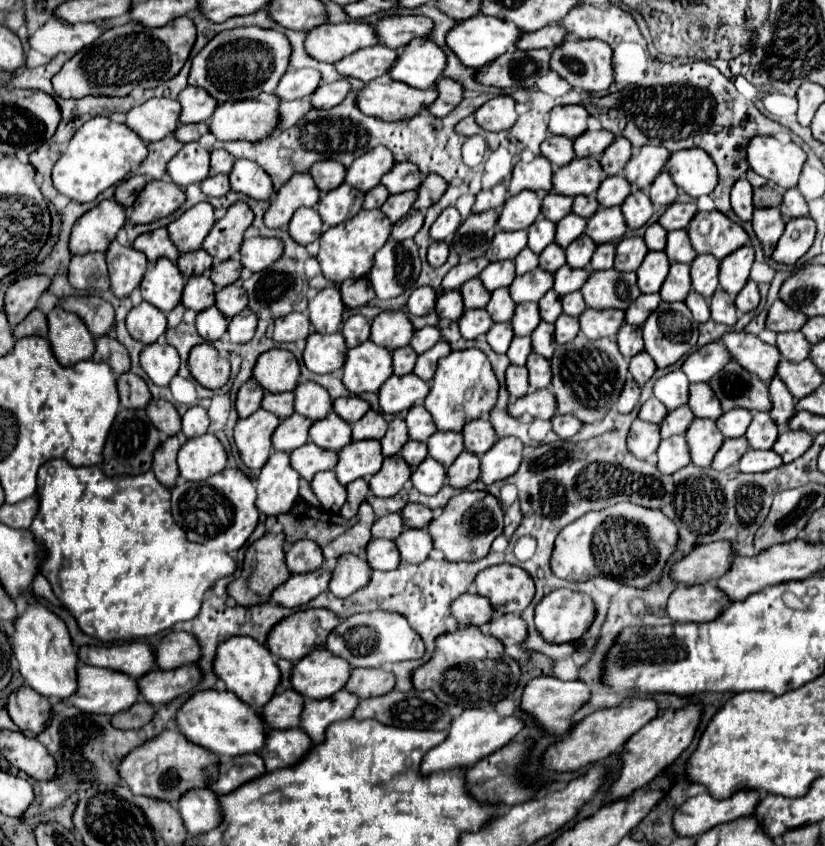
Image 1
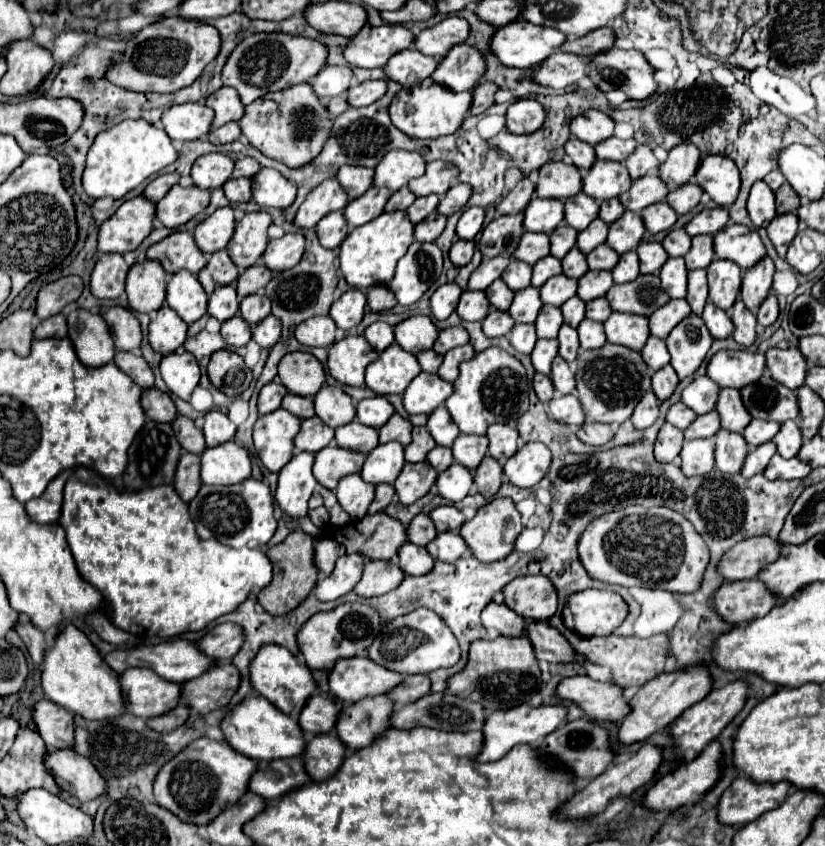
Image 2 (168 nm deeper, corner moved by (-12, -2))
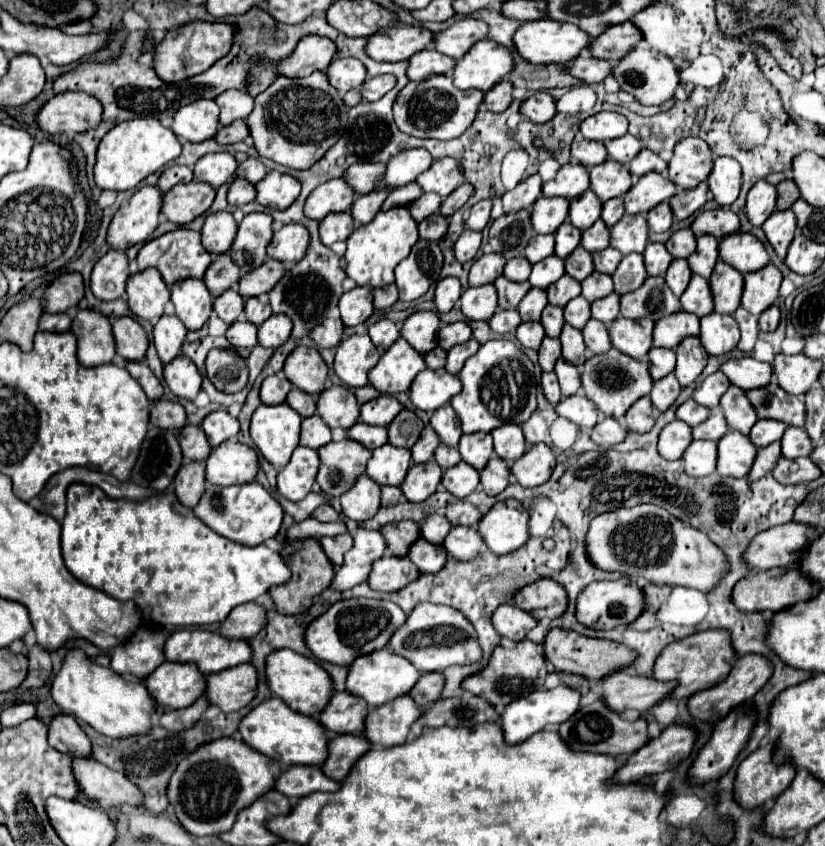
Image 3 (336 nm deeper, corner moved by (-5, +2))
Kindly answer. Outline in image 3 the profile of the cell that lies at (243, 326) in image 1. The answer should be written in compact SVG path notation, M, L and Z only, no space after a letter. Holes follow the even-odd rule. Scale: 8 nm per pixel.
M273 314L259 326L259 344L265 348L283 346L289 340L291 330L293 330L291 318L287 318L285 314Z

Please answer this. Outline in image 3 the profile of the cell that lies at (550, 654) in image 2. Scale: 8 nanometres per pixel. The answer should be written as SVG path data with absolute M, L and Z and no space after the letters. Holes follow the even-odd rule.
M553 628L545 638L545 656L555 666L557 672L577 674L577 676L583 676L587 680L603 680L609 674L633 664L637 658L637 652L619 644L619 642L613 642L613 640L587 638L587 636L577 634L573 630Z

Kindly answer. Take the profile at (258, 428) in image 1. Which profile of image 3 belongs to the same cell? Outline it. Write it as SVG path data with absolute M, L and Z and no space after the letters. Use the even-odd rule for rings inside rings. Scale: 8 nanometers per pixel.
M261 404L251 420L251 438L257 444L259 452L277 468L283 468L291 452L299 446L299 426L301 426L301 416L289 406L289 404L277 404L277 406L265 406Z

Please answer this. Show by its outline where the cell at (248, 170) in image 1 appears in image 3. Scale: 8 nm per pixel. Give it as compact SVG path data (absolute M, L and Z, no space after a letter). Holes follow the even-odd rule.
M273 170L267 174L267 178L257 182L255 188L257 188L257 202L261 206L271 210L285 210L297 200L301 192L301 182L295 176Z

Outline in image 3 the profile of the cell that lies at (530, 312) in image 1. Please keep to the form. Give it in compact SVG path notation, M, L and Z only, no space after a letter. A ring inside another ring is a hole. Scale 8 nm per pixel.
M549 304L549 306L543 310L541 324L543 324L547 336L559 338L559 336L561 336L561 330L563 330L563 324L565 324L565 320L563 320L563 308Z

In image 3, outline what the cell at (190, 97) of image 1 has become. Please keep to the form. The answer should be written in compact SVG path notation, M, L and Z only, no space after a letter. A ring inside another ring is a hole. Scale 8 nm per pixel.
M227 90L215 98L221 108L221 124L229 126L237 118L247 118L253 110L253 98L243 90Z

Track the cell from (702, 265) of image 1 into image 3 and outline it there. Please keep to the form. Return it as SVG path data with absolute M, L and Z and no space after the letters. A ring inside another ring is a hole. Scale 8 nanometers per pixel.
M723 260L717 262L711 278L711 292L715 300L715 310L721 314L733 314L741 306L743 294L743 274Z

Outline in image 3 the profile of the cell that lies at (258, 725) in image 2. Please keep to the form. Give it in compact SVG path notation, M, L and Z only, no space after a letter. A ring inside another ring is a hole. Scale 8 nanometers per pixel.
M281 698L265 700L257 708L253 708L241 720L239 734L251 748L281 762L283 766L295 766L295 764L321 766L321 762L325 762L327 744L329 744L327 730L321 726L319 720L305 716L305 714L297 714L295 710L285 706L285 702L281 702Z

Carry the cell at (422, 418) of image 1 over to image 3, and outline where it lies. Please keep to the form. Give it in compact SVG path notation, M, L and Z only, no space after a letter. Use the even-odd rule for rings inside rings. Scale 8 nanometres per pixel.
M441 406L431 418L431 426L439 434L439 438L445 446L457 446L457 442L463 434L461 422L457 422L457 414L451 406Z

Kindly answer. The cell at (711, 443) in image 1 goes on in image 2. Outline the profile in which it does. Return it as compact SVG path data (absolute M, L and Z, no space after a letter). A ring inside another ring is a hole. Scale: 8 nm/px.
M720 430L716 434L716 470L724 474L736 474L742 468L748 444L740 432Z

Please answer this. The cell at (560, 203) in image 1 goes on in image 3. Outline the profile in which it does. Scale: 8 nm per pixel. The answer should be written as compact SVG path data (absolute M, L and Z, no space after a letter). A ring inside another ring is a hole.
M587 190L581 194L581 198L571 200L571 210L569 210L569 220L573 226L579 230L587 230L601 218L601 206L603 202L593 194L593 190Z

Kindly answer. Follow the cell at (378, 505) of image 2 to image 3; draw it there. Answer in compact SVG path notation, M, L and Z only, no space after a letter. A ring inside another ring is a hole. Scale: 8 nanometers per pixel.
M383 486L381 492L383 492L381 494L381 506L395 506L403 496L401 488L397 488L397 486Z

